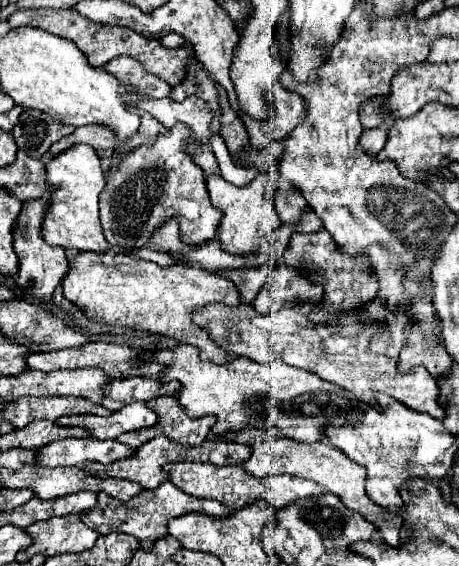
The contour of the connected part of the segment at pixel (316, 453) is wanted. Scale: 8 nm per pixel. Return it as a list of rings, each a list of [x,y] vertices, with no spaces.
[[[246,428],[246,430],[240,430],[240,432],[230,432],[222,438],[228,438],[232,442],[242,442],[242,444],[248,444],[252,448],[252,456],[244,462],[246,472],[250,472],[258,478],[264,478],[268,474],[290,474],[290,476],[296,476],[296,478],[314,480],[316,484],[326,486],[332,494],[336,494],[348,508],[360,512],[364,520],[374,522],[386,544],[398,546],[402,542],[402,538],[400,538],[400,532],[402,532],[400,516],[396,512],[384,510],[382,506],[376,506],[368,498],[366,488],[364,488],[364,484],[366,484],[364,466],[352,462],[342,450],[336,450],[332,446],[332,442],[328,442],[328,440],[320,440],[320,442],[314,442],[314,444],[296,442],[294,438],[288,438],[274,428],[270,428],[270,430]]]

